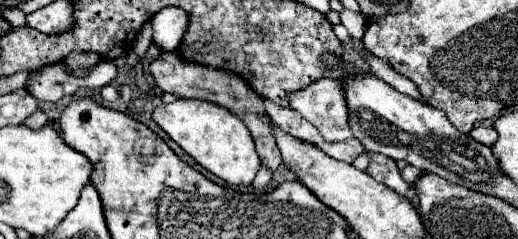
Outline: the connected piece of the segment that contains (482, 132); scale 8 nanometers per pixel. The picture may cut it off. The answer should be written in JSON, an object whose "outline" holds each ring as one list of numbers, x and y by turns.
{"outline":[[475,127,469,135,487,147,491,147,497,141,497,131,493,127]]}

